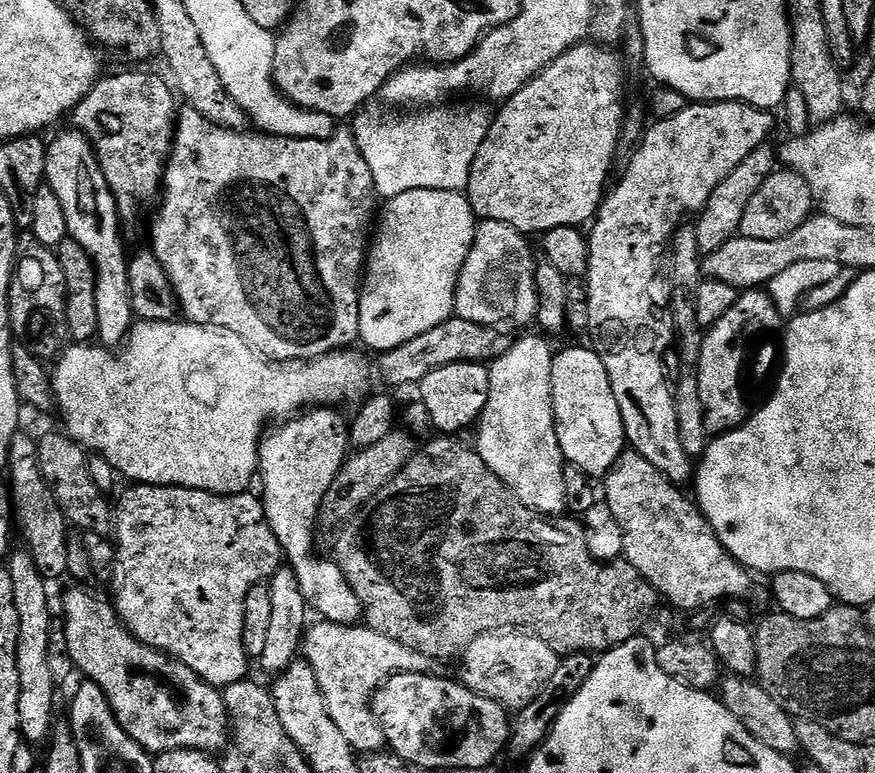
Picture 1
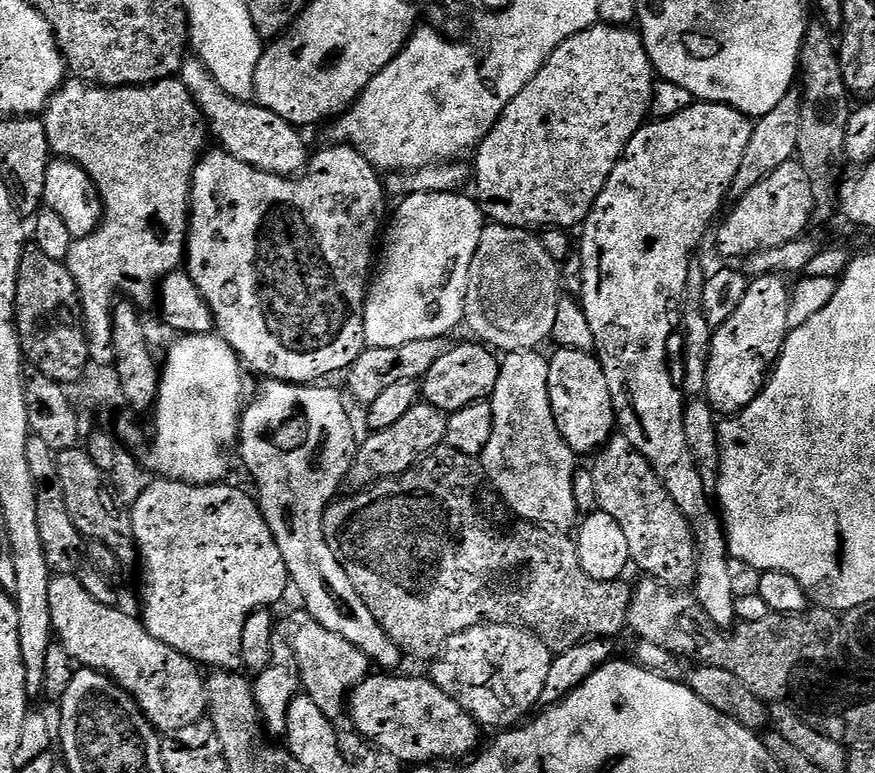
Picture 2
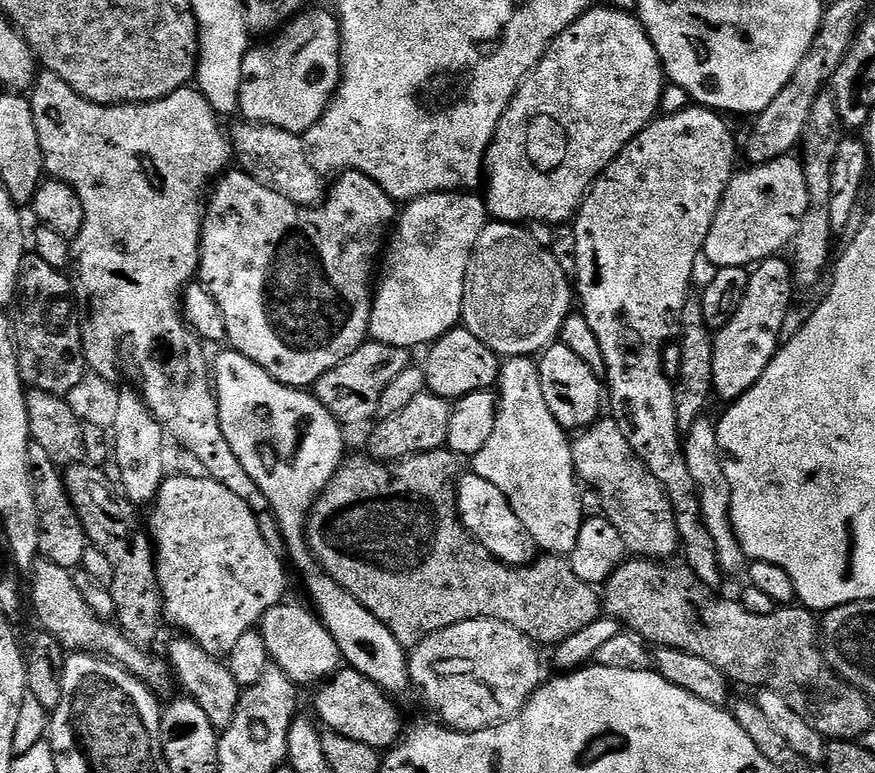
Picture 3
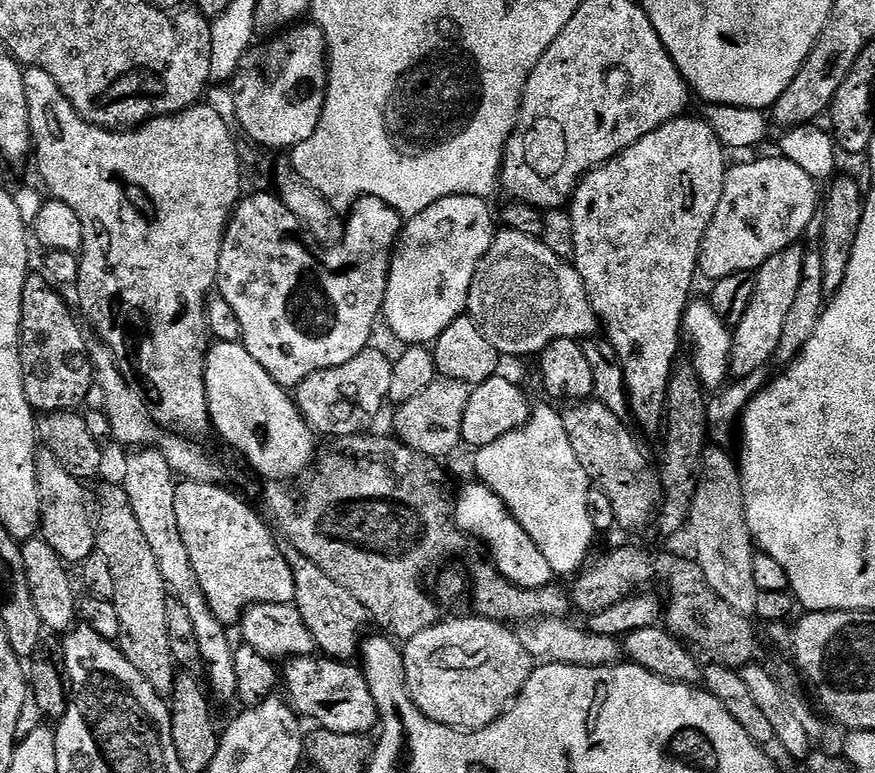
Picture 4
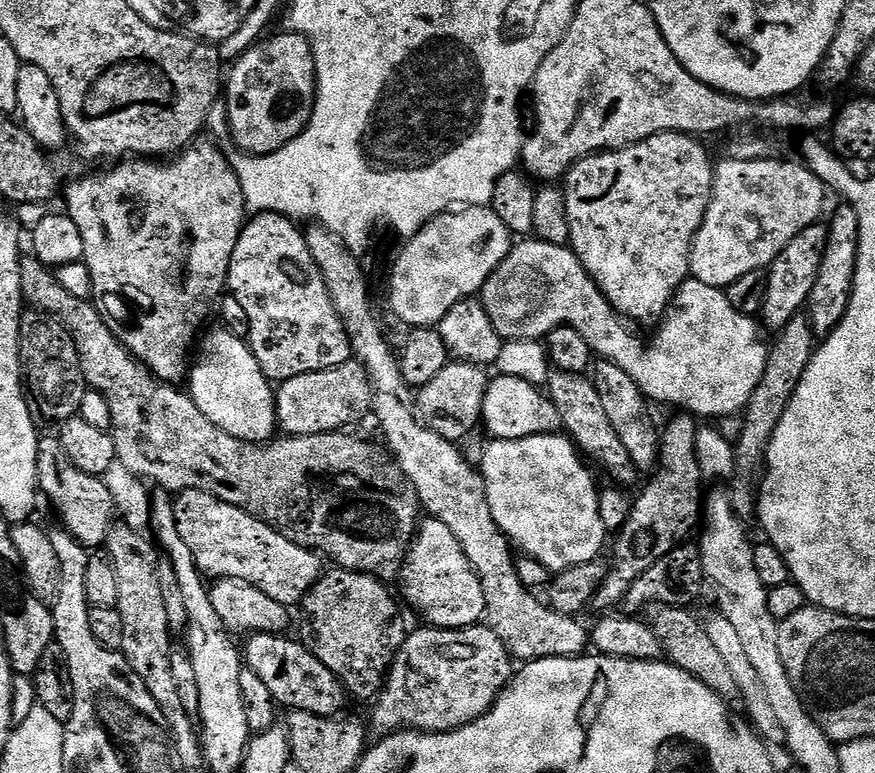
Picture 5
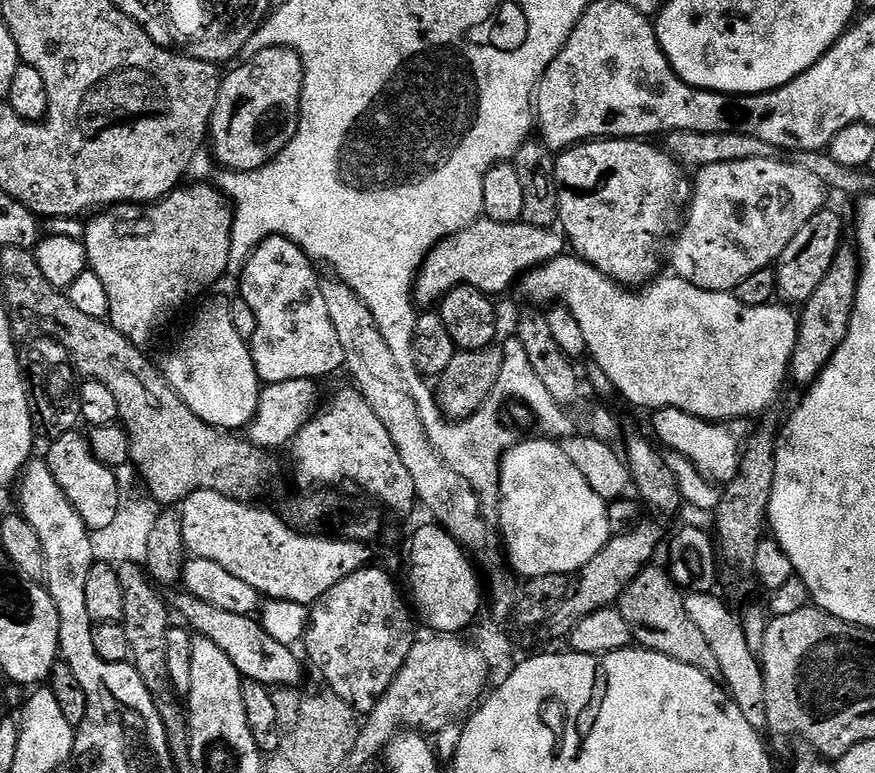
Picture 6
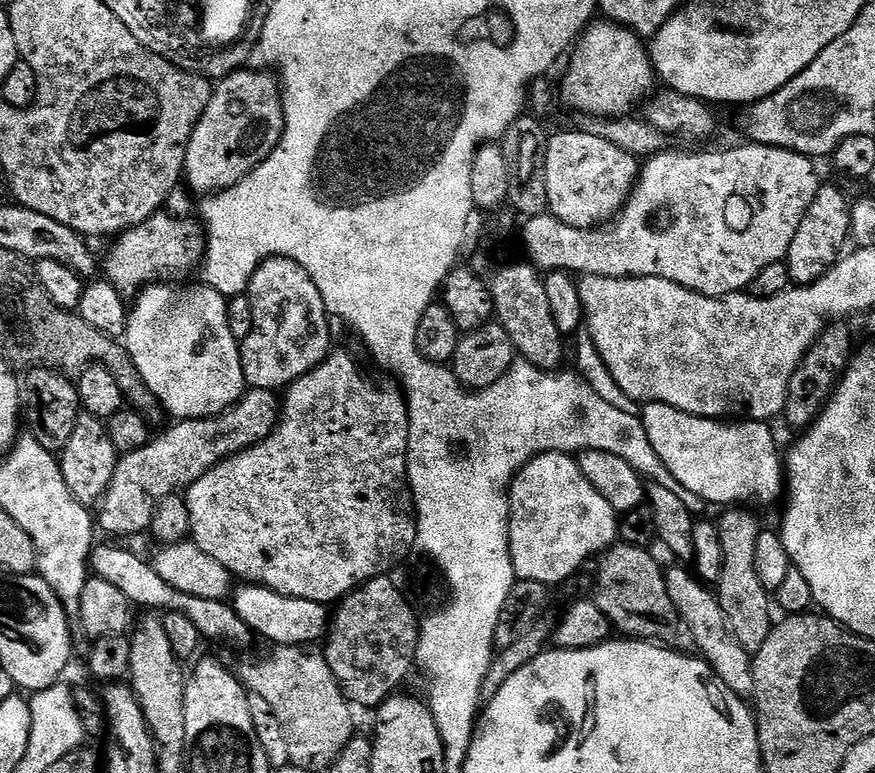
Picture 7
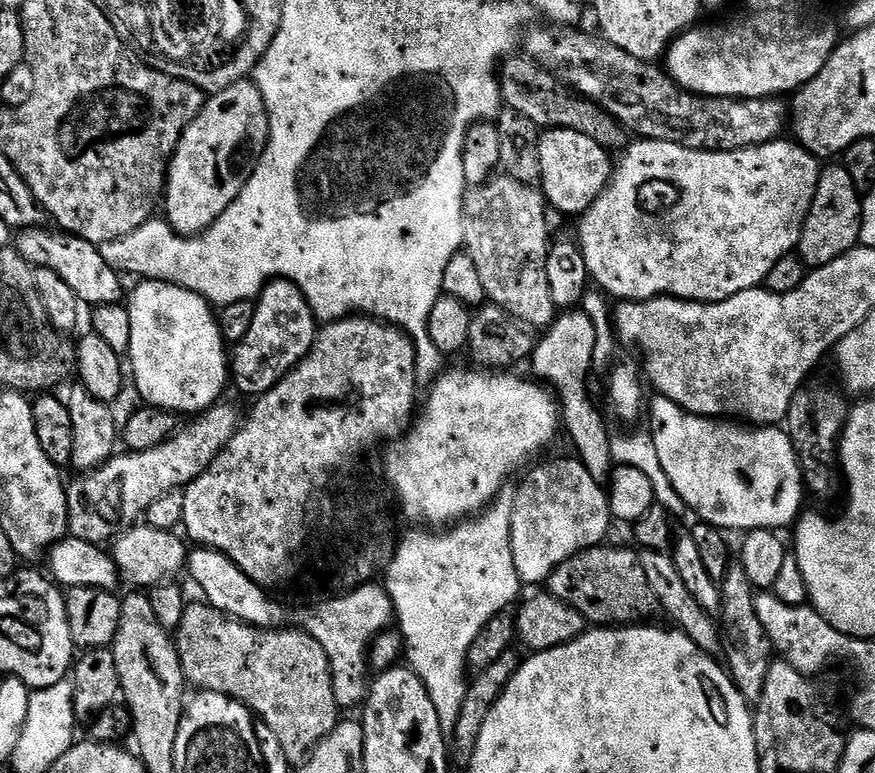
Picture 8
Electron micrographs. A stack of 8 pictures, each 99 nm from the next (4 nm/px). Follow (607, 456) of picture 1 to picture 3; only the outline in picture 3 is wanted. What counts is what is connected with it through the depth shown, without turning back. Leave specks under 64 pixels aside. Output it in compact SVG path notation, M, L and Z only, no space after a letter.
M553 342L539 353L538 363L540 365L542 394L546 394L546 406L550 406L550 414L554 414L554 418L565 433L572 434L577 430L590 428L597 420L601 419L600 407L603 404L605 407L606 404L605 385L602 383L601 377L596 376L594 370L590 370L590 366L586 366L586 362L582 362L582 358L578 358L578 354L574 354L574 350L570 350L562 343Z

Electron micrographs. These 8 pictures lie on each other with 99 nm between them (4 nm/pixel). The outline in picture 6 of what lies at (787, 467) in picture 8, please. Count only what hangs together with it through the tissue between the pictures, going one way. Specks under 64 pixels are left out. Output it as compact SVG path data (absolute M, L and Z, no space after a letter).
M659 408L651 416L657 436L681 457L691 461L704 475L716 482L727 482L739 475L740 456L751 435L747 419L715 422L700 419L677 408Z

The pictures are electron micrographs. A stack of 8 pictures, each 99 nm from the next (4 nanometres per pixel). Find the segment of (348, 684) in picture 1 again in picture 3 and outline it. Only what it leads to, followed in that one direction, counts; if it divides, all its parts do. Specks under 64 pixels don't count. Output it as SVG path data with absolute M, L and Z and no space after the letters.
M281 602L266 610L266 614L260 618L258 631L266 642L266 650L275 667L282 668L297 686L319 685L340 671L340 647L311 607L308 609L300 604L288 603Z

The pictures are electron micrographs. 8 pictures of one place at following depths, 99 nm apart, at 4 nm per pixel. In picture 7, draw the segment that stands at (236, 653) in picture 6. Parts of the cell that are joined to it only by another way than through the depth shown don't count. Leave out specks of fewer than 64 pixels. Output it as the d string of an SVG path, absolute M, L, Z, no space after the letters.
M97 543L90 555L91 571L117 590L126 594L128 603L140 610L155 610L157 613L177 612L190 618L194 626L198 626L198 634L205 640L213 640L216 644L225 644L228 648L244 648L251 640L254 633L248 628L242 618L236 616L231 603L210 598L198 598L194 594L182 594L182 590L174 590L157 575L155 567L148 564L136 552L128 548L111 548L108 544Z

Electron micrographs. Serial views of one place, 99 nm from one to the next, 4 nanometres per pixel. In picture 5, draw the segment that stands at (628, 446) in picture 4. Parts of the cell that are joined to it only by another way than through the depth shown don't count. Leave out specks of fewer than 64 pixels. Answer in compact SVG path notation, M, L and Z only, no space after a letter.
M559 370L549 371L546 395L558 408L561 426L568 439L593 465L594 463L601 464L616 479L613 481L617 485L629 486L628 484L635 482L638 470L634 462L630 462L630 454L626 454L626 446L622 446L622 441L614 431L614 426L610 426L610 417L606 415L606 410L598 399L596 385L587 375Z

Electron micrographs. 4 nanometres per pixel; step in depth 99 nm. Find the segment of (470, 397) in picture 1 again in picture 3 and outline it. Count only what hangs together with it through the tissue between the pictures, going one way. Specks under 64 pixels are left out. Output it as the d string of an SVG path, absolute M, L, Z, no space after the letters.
M451 328L447 334L432 341L427 352L428 361L423 361L422 367L428 383L427 391L435 396L441 396L449 402L457 402L466 395L487 392L497 387L502 367L501 357L491 352L481 340L474 338L468 328Z

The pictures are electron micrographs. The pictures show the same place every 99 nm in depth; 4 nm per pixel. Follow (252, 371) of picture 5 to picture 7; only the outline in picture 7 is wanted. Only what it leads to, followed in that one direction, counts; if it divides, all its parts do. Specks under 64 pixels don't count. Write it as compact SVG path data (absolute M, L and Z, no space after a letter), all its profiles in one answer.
M157 282L141 288L135 297L136 304L134 300L131 305L128 328L122 337L122 343L128 349L142 382L150 390L157 405L176 416L172 418L177 421L217 416L230 405L238 403L246 391L240 357L241 341L230 334L229 297L203 282L187 284L177 286L172 282Z

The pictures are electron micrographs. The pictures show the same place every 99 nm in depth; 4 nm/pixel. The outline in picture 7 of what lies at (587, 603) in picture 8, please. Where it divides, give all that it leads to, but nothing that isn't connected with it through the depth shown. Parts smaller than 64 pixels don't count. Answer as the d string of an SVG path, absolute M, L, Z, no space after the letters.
M619 542L613 544L595 561L595 564L597 563L596 581L592 584L590 599L596 603L598 610L602 610L602 614L606 614L606 618L612 623L613 629L621 637L647 640L677 652L691 653L694 645L690 634L690 626L686 626L680 612L671 604L665 584L665 569L660 568L659 562L651 556L652 554L647 548L639 548L638 546L630 546Z

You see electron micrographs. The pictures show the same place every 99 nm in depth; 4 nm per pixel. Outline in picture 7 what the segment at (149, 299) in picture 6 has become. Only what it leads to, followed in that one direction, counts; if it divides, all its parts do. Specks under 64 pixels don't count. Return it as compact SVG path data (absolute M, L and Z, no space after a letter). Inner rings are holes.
M161 210L156 215L127 232L115 237L112 253L108 261L103 261L106 279L119 292L125 294L139 293L141 288L157 282L180 282L187 272L197 271L206 248L206 236L199 223L191 224L188 220L179 220L176 216L167 216ZM181 279L181 280L180 280ZM132 292L132 293L131 293Z

